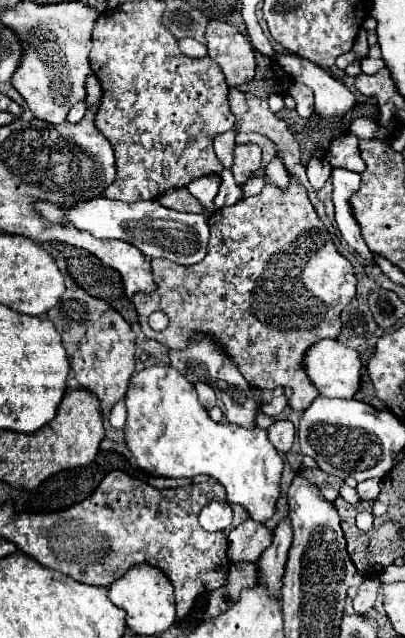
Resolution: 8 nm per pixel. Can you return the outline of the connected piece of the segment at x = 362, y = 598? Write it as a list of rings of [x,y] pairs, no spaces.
[[[365,578],[365,582],[359,586],[359,594],[353,600],[353,610],[355,614],[367,614],[379,594],[379,582],[375,578]]]

